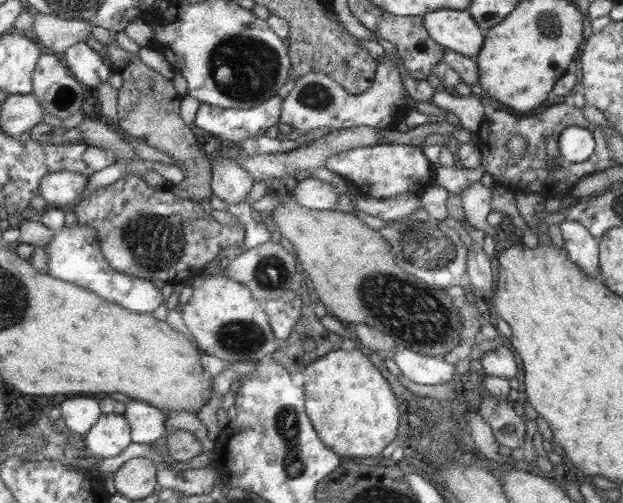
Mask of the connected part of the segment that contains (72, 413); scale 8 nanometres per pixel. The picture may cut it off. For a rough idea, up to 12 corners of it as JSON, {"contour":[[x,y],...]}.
{"contour":[[92,396],[61,407],[67,432],[84,435],[102,414]]}

